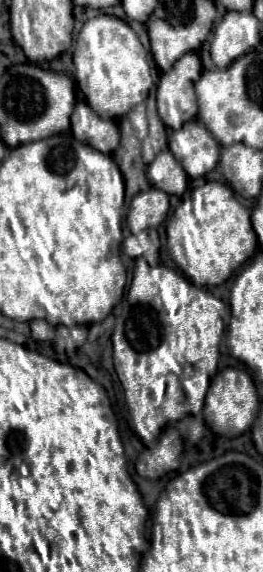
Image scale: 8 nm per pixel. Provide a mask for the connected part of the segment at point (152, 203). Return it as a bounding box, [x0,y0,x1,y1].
[127,187,169,235]

